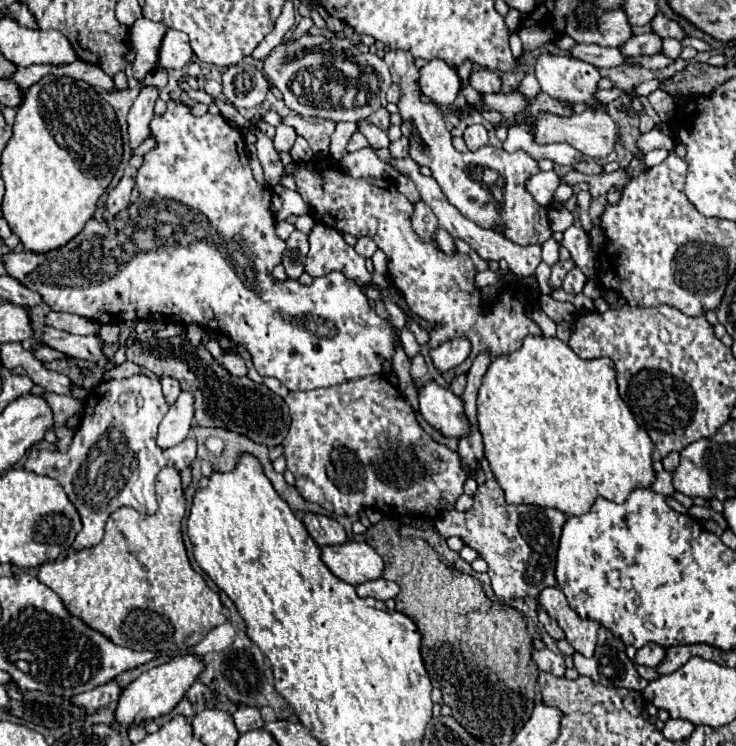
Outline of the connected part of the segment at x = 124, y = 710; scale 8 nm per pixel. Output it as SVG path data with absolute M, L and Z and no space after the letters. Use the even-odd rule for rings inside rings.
M186 654L186 656L176 656L168 660L166 664L160 664L140 674L134 682L126 686L126 692L122 692L118 700L118 708L116 708L116 722L120 726L130 726L134 722L152 720L162 714L168 714L184 698L186 690L190 690L190 686L198 680L202 672L204 672L204 660L200 656Z

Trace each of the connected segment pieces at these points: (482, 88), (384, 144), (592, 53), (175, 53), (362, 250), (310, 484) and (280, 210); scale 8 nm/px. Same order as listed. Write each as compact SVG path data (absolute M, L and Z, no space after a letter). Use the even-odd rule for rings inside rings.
M482 68L482 70L474 70L470 74L470 86L476 88L478 92L498 92L500 90L500 76L488 68Z
M358 120L358 124L360 124L360 132L368 138L368 142L370 142L373 149L388 148L390 146L388 134L382 132L378 126L372 126L366 120Z
M576 44L570 50L570 56L584 60L596 68L612 68L624 62L624 56L620 54L618 48L604 48L598 44Z
M166 30L158 50L158 64L166 70L180 70L192 60L194 60L194 52L190 48L188 36L178 30Z
M364 236L364 238L358 238L358 244L354 246L358 254L362 254L364 258L370 258L374 252L376 252L376 244L370 236Z
M382 374L310 392L290 392L284 402L292 416L288 436L282 442L287 470L296 478L294 486L298 494L308 502L326 508L330 514L358 516L360 510L374 508L384 516L436 516L442 508L452 508L454 500L462 494L468 472L462 470L458 454L434 442L422 430L412 406Z
M276 186L272 188L272 204L274 204L274 214L276 214L276 220L286 220L290 214L308 214L310 212L310 206L304 204L302 196L298 192L290 192L288 188L284 186Z

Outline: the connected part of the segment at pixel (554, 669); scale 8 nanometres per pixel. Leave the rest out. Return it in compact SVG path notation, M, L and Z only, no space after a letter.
M548 648L536 650L536 652L532 654L532 658L536 660L538 668L544 670L544 672L550 672L550 674L554 674L554 676L564 676L564 672L566 672L564 656L562 656L562 654L554 654L554 652L548 650Z

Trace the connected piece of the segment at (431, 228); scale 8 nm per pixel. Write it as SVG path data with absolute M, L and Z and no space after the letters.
M422 200L414 204L412 228L414 228L414 232L418 232L418 236L422 236L422 240L432 240L432 236L438 228L438 220L436 220L434 212L430 212L430 206L424 204Z

